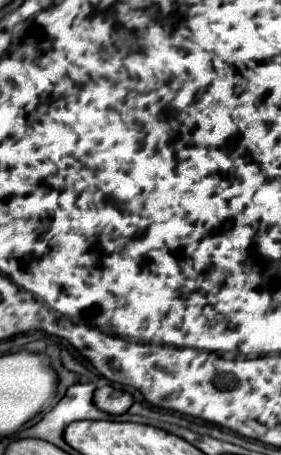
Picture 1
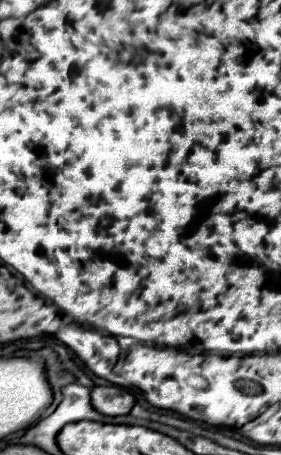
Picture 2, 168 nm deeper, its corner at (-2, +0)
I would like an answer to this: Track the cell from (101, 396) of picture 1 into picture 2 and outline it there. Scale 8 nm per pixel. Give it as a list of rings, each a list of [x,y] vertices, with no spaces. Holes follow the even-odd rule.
[[[94,386],[92,388],[92,406],[104,416],[128,414],[134,408],[134,396],[120,386]]]

